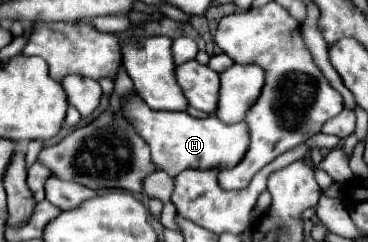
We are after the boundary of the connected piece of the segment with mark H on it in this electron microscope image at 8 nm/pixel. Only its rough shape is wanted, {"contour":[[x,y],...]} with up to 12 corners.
{"contour":[[127,98],[123,116],[153,164],[177,176],[223,170],[247,152],[245,122],[155,112]]}

